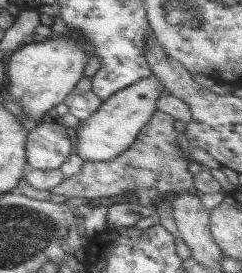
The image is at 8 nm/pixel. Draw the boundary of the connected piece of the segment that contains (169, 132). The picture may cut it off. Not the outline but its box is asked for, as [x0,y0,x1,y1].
[51,110,194,200]

